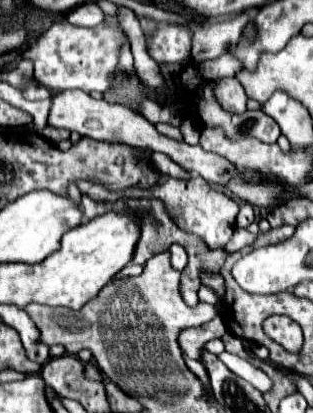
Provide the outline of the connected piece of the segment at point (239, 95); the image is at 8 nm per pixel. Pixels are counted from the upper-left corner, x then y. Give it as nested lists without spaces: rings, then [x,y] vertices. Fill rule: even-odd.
[[[225,78],[225,82],[215,84],[215,96],[223,110],[233,114],[243,114],[247,110],[247,94],[237,78]]]

